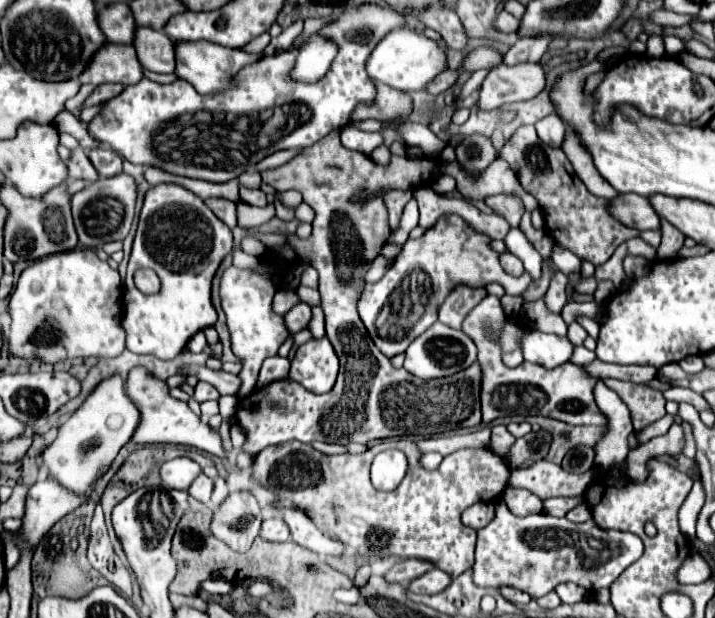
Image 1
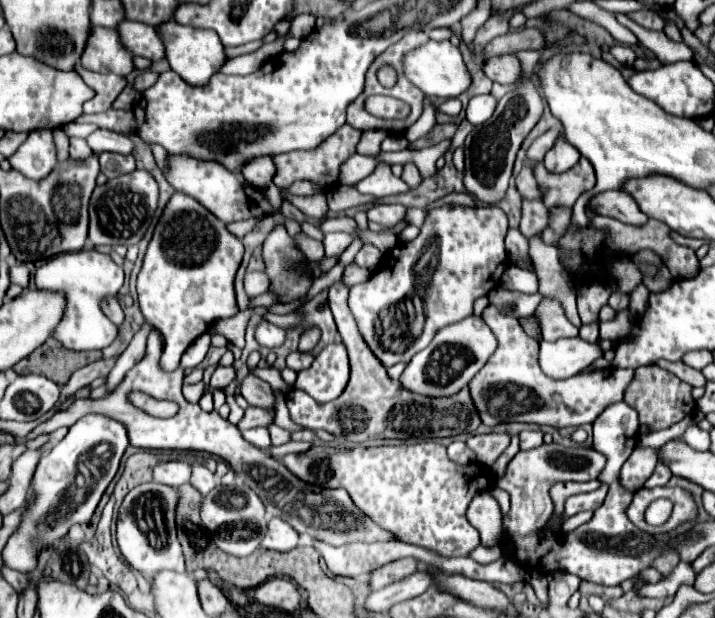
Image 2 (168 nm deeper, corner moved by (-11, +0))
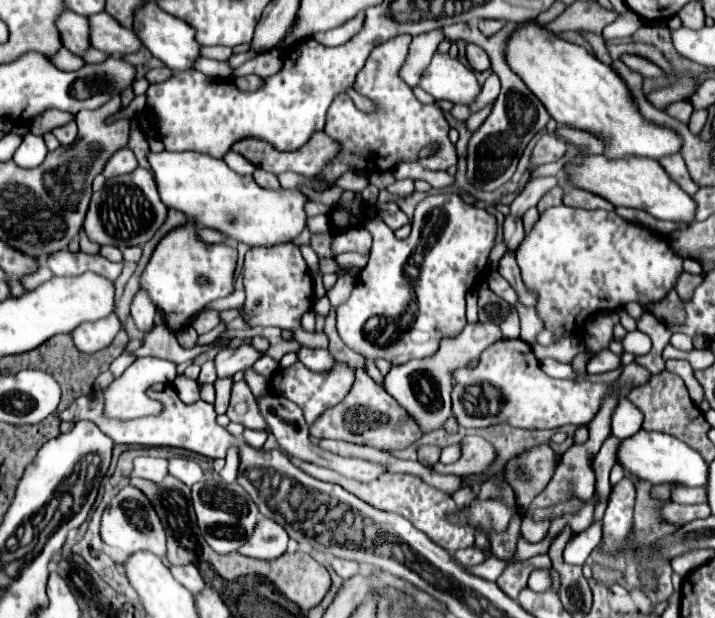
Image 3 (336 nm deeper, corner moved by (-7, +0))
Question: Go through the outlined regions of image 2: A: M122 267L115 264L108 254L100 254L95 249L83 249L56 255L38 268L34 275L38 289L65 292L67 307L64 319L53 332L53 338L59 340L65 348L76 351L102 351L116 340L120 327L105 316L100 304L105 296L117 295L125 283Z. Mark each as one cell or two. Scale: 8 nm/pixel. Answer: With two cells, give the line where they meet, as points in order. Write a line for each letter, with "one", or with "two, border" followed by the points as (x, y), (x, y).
A: one

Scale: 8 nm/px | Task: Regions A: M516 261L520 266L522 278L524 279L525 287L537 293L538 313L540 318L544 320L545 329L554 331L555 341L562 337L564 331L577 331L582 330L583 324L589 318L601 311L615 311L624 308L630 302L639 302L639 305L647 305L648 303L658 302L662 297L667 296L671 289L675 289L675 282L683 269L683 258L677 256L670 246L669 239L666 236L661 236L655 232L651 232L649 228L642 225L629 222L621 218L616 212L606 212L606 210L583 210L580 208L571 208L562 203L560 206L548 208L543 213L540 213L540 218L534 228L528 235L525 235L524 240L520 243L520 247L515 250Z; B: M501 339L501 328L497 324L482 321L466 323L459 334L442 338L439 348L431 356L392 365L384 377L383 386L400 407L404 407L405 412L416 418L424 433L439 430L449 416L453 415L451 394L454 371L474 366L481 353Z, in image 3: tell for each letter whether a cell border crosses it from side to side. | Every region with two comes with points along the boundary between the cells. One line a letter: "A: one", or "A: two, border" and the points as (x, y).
A: one
B: one

